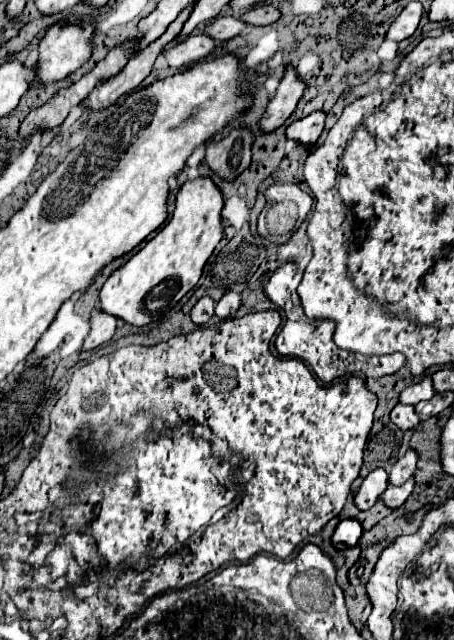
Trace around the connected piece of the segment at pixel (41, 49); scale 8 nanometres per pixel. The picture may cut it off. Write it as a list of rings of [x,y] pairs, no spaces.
[[[54,24],[38,44],[36,76],[40,84],[58,82],[78,70],[90,58],[92,24]]]

